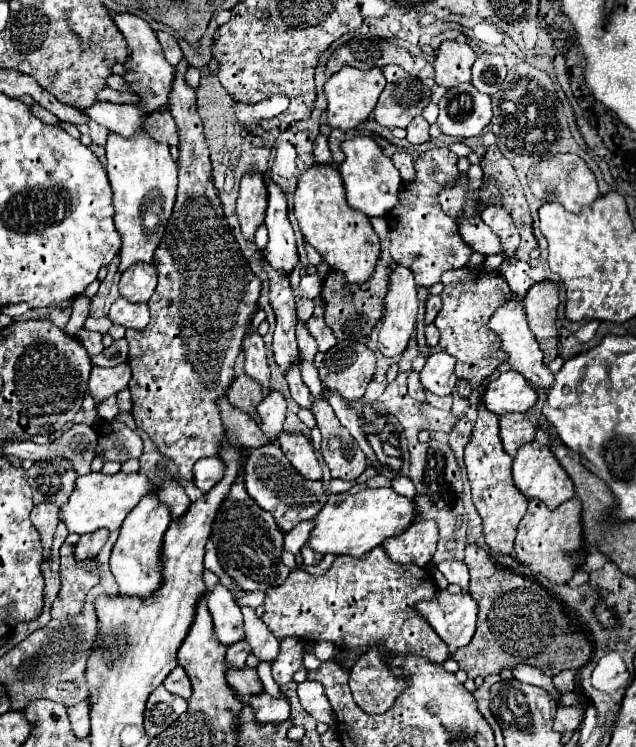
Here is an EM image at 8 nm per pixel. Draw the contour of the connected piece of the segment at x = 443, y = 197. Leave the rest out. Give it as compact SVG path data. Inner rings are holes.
M462 174L454 186L446 186L440 194L440 204L442 204L444 212L452 214L456 220L462 216L466 188L468 188L468 176Z

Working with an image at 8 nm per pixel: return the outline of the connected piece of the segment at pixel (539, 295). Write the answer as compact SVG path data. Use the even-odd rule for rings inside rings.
M538 282L534 284L526 298L524 310L528 316L528 326L544 352L544 362L550 364L558 352L558 328L556 328L556 310L560 304L560 290L556 282Z

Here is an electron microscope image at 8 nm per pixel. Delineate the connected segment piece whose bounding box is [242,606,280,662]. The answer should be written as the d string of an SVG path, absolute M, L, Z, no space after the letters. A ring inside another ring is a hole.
M244 606L242 614L246 624L246 640L252 646L252 654L264 662L272 662L272 658L276 658L276 654L280 652L278 638L268 630L268 626L264 626L262 618L256 616L254 608Z

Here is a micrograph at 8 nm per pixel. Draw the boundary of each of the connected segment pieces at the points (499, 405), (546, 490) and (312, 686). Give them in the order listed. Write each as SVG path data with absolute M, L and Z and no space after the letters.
M516 370L502 372L496 380L490 380L482 394L486 408L498 416L508 412L526 412L536 404L536 400L536 390Z
M528 442L524 444L516 458L514 458L514 466L512 466L512 472L514 472L514 482L518 486L518 490L528 498L538 498L542 502L546 502L548 508L558 508L562 502L570 500L574 496L574 484L570 480L570 476L566 474L566 470L558 464L558 460L554 458L554 454L550 452L550 448L546 444L540 444L540 442Z
M300 682L298 684L298 698L302 702L302 708L312 716L316 718L318 722L324 722L330 726L330 730L336 728L336 720L334 720L334 714L332 714L332 708L328 706L328 700L324 698L324 688L316 682Z

